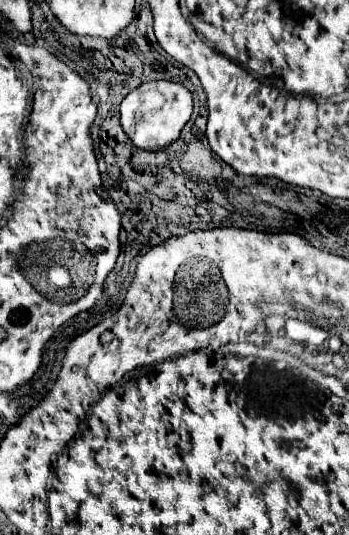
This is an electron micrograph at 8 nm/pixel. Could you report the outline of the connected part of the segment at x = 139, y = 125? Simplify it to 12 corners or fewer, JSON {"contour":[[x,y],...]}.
{"contour":[[149,81],[121,103],[121,125],[147,151],[173,143],[191,91]]}

